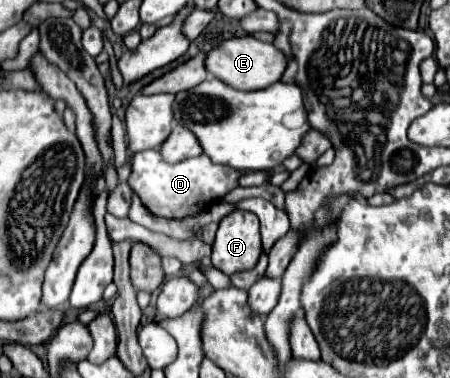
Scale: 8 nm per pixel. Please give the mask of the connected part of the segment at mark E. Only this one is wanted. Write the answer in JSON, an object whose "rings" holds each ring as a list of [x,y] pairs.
{"rings":[[[241,36],[241,38],[231,38],[221,46],[213,48],[207,54],[205,66],[213,76],[217,76],[219,80],[223,80],[225,84],[237,90],[263,90],[269,84],[275,84],[281,80],[287,68],[287,58],[279,48],[275,48],[269,42],[255,40],[253,36]]]}

